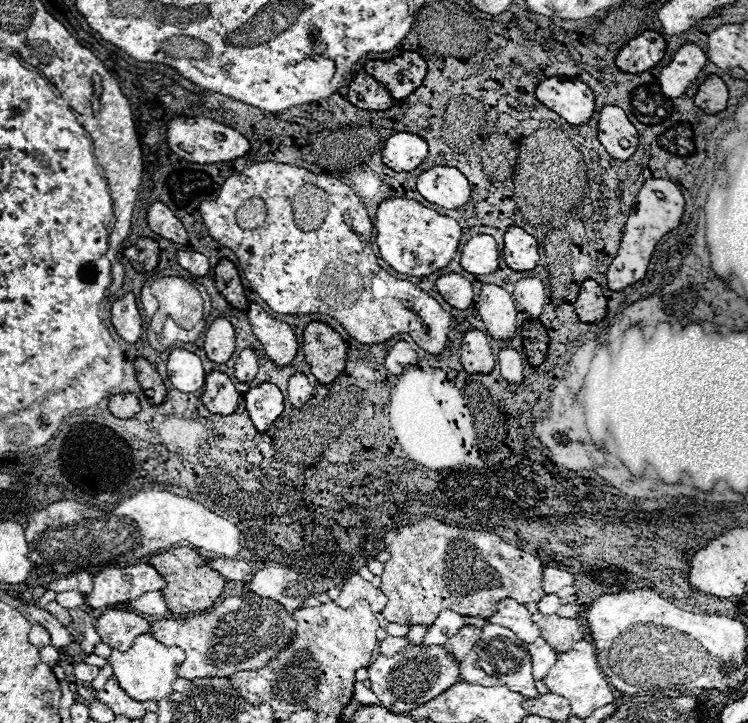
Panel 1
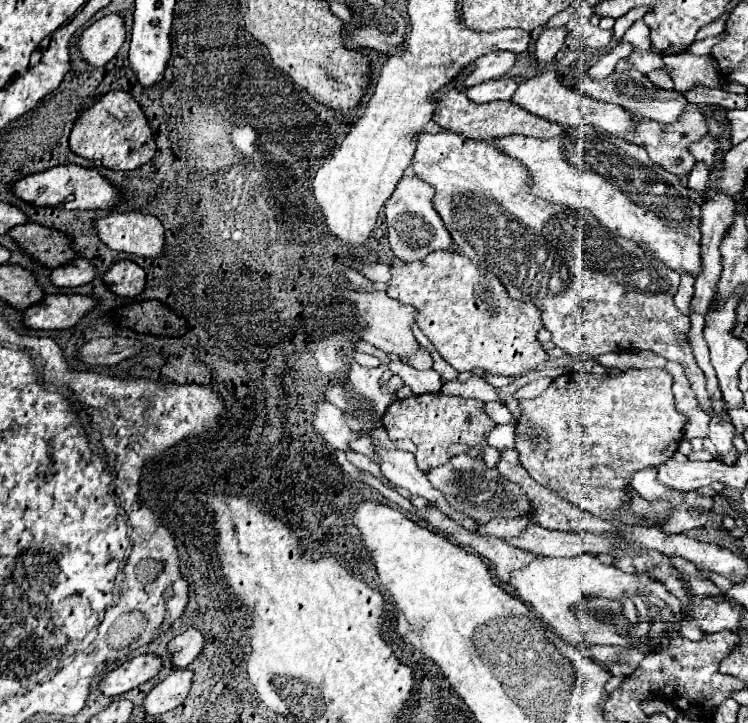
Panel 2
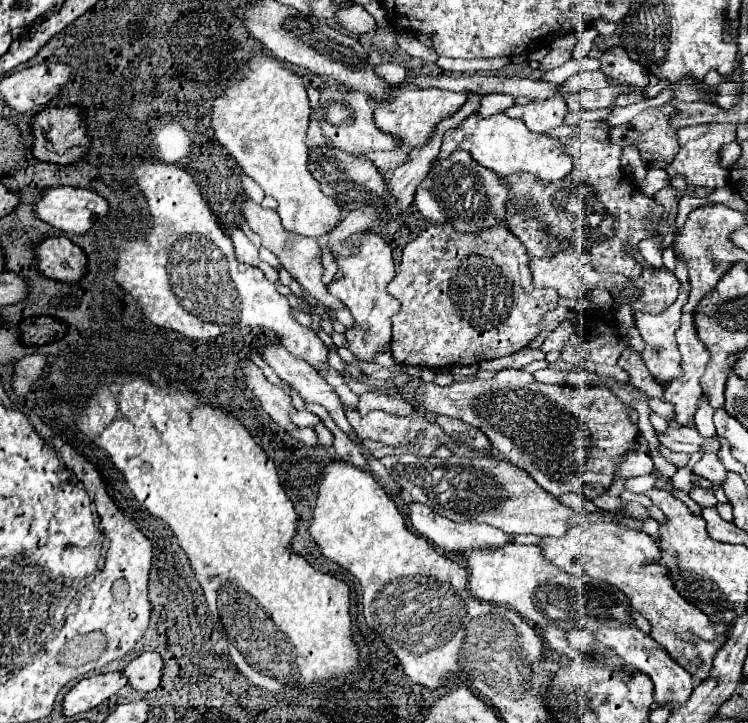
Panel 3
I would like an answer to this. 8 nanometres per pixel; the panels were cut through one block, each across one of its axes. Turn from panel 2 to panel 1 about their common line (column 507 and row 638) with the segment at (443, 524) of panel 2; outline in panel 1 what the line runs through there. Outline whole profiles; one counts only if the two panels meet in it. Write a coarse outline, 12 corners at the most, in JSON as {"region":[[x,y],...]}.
{"region":[[532,614],[558,654],[584,638],[580,620]]}

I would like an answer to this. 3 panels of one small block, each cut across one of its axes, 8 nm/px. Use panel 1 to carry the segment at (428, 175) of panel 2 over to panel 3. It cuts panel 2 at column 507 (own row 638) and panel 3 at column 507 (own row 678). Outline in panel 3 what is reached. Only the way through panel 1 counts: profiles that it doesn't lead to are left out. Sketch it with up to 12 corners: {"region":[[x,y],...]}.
{"region":[[466,152],[438,160],[414,202],[460,232],[504,226],[508,188]]}

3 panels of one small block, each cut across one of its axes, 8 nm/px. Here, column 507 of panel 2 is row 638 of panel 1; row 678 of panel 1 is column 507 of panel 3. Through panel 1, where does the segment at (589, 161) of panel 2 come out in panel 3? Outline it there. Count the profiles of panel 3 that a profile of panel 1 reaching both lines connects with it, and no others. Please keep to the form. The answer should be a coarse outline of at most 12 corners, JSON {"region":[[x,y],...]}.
{"region":[[478,112],[444,132],[438,158],[468,152],[500,176],[554,182],[572,170],[556,138]]}

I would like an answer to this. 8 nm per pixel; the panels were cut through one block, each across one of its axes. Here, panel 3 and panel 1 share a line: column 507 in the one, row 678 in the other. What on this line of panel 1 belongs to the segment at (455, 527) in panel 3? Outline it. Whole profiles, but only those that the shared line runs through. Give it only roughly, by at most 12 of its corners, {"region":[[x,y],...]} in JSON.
{"region":[[538,638],[528,646],[534,680],[544,680],[556,652]]}

